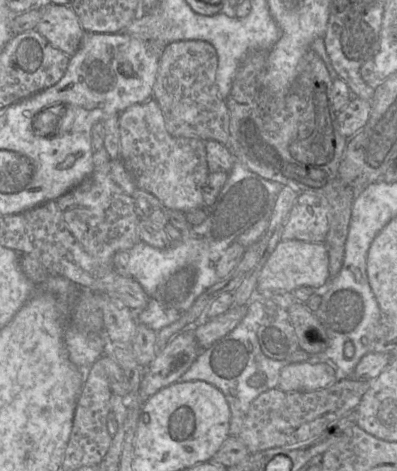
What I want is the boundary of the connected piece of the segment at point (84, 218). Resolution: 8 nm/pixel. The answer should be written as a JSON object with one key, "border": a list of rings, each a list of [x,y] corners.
{"border":[[[103,146],[93,153],[93,172],[82,183],[56,200],[70,232],[82,247],[104,263],[112,263],[118,251],[131,249],[140,239],[139,216],[131,196],[127,195],[111,178],[110,158]]]}

